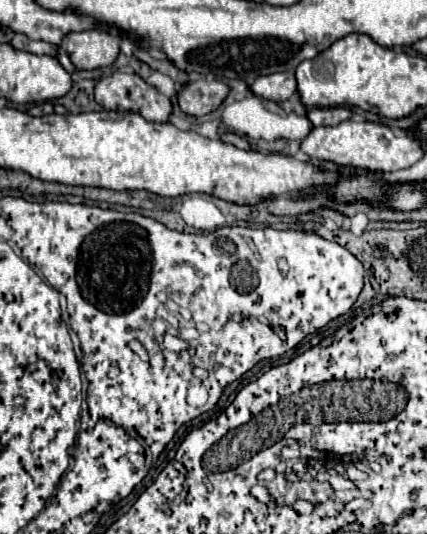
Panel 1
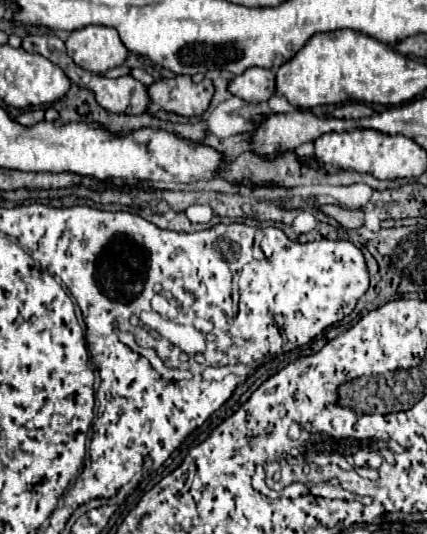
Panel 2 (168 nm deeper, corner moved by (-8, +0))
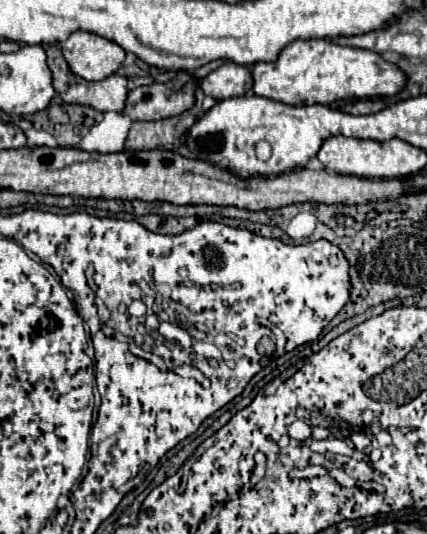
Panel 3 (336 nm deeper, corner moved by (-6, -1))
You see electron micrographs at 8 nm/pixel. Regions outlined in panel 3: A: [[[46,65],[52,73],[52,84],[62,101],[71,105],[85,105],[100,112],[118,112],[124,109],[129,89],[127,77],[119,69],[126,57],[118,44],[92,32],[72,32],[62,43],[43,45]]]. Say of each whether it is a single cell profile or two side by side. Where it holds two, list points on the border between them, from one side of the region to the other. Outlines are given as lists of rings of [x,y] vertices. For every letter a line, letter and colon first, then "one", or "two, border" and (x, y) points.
A: two, border (59, 43), (60, 51), (69, 69), (87, 81), (99, 80), (118, 72)

